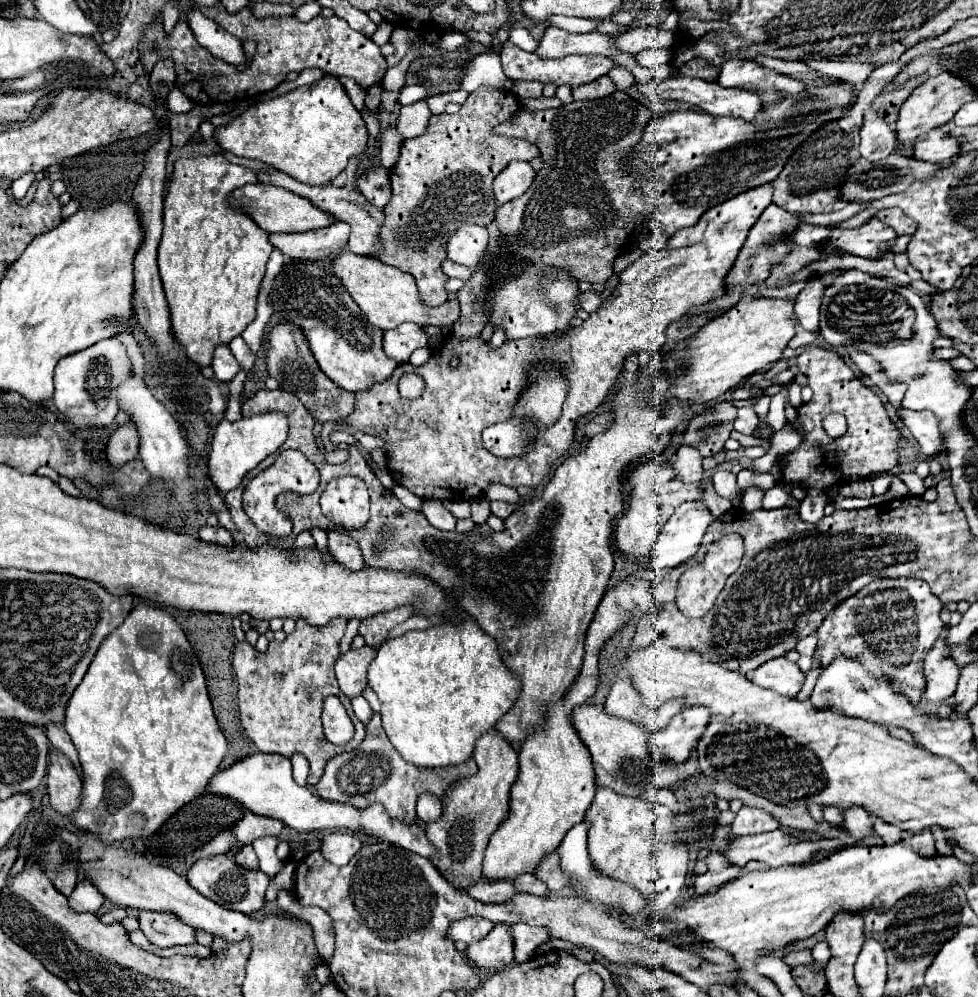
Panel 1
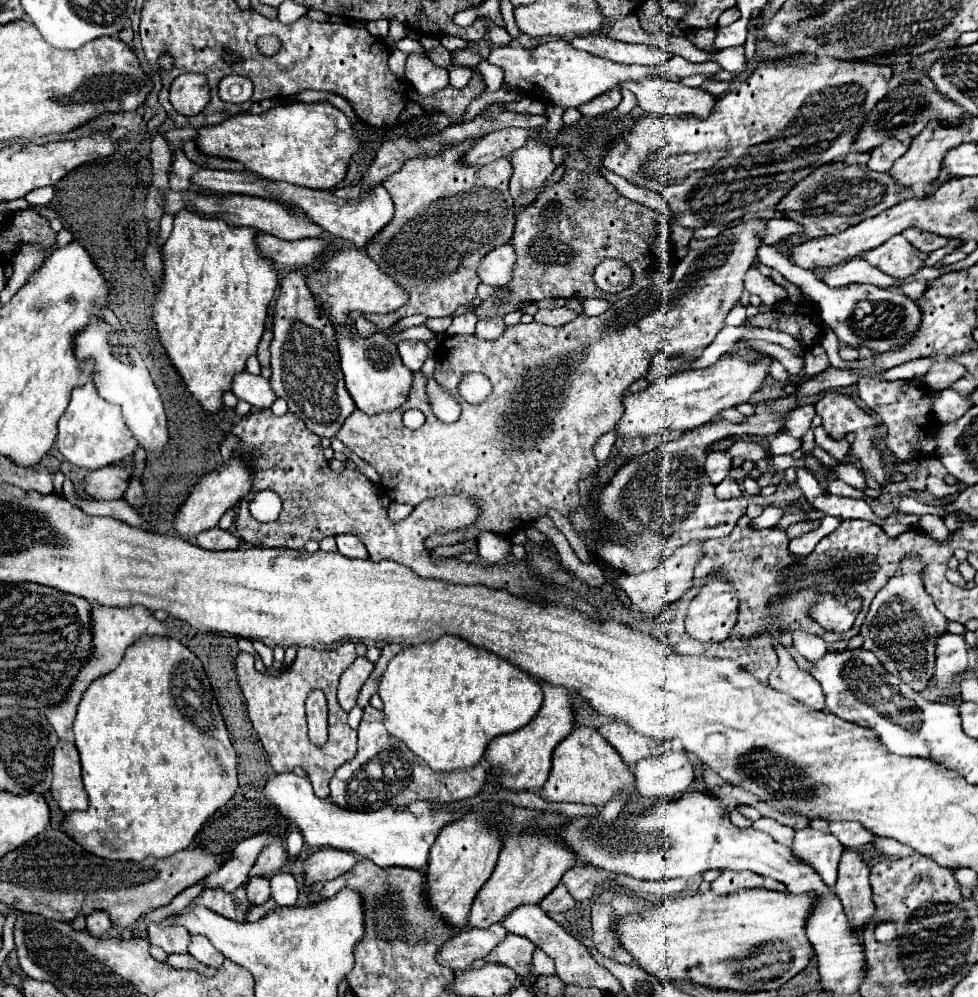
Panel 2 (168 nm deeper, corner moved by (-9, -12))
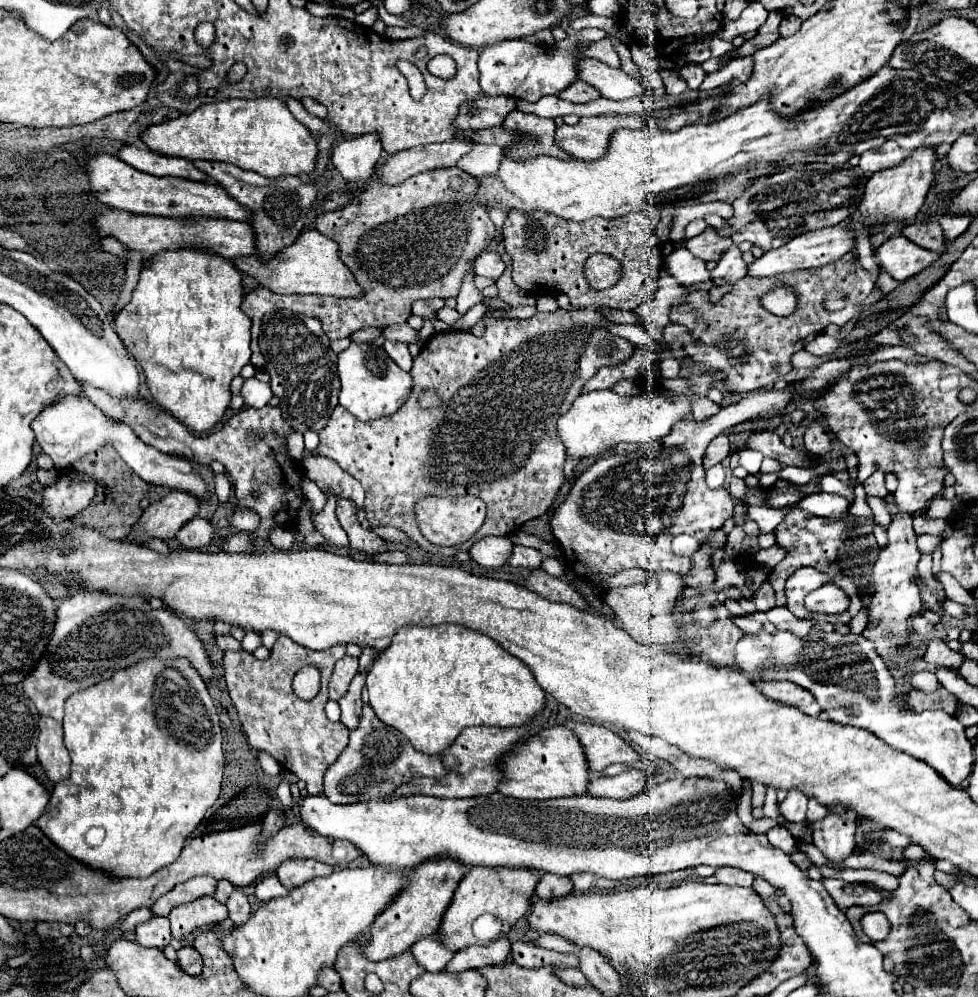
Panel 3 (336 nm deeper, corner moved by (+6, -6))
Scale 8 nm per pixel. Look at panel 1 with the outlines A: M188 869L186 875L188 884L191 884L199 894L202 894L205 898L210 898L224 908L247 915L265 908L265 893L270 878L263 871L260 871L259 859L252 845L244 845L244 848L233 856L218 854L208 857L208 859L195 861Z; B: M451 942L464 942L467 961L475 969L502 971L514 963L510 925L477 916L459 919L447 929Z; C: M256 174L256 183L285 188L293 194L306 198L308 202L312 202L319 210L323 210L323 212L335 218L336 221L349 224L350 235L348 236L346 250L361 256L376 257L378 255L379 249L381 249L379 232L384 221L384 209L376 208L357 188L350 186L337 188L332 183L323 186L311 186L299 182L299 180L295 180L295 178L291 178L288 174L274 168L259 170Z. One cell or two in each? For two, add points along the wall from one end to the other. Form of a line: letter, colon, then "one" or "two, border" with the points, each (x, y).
A: two, border (233, 856), (233, 860), (240, 866), (249, 870), (259, 871)
B: two, border (494, 923), (493, 927), (482, 938), (472, 941), (467, 945)
C: one

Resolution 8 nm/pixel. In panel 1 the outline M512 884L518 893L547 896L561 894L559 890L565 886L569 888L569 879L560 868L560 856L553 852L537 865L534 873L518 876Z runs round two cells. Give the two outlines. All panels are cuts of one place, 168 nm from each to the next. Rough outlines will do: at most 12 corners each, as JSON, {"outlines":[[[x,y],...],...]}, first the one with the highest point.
{"outlines":[[[548,854],[534,875],[551,894],[569,888],[568,875],[560,868],[560,856]],[[534,873],[512,881],[518,893],[547,896],[548,886]]]}

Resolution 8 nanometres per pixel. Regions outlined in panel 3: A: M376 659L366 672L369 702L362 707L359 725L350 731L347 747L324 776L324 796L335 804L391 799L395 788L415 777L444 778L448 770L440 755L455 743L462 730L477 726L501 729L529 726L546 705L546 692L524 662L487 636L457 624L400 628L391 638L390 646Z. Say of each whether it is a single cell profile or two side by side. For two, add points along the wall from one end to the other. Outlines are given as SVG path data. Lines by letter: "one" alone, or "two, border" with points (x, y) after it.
A: two, border (368, 704), (382, 721), (398, 729), (416, 749), (425, 753), (439, 755)

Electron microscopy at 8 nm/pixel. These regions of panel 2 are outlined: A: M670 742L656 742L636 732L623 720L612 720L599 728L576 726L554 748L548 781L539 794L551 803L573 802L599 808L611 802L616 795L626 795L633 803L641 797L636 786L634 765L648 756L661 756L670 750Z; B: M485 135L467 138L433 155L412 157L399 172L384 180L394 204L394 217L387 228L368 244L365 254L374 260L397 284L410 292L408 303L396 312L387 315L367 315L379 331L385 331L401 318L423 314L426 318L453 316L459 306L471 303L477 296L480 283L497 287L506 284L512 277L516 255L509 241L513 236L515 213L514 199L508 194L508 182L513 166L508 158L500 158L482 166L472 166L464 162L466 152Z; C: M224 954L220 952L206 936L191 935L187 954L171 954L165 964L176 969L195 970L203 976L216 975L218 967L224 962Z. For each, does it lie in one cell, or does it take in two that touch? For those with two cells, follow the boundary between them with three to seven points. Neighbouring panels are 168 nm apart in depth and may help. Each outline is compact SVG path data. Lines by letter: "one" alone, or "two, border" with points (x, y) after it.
A: two, border (597, 728), (617, 753), (632, 767)
B: two, border (508, 243), (504, 242), (493, 247), (476, 262), (475, 274), (480, 282)
C: two, border (187, 954), (190, 953), (200, 962), (211, 965), (216, 969)

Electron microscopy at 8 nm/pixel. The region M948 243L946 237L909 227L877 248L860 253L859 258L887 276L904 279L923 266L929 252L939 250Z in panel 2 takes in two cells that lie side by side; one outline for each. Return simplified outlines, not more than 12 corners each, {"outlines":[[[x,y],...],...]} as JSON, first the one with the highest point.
{"outlines":[[[915,227],[901,235],[912,247],[925,253],[949,243],[946,237]],[[896,234],[859,255],[897,279],[914,275],[928,253]]]}

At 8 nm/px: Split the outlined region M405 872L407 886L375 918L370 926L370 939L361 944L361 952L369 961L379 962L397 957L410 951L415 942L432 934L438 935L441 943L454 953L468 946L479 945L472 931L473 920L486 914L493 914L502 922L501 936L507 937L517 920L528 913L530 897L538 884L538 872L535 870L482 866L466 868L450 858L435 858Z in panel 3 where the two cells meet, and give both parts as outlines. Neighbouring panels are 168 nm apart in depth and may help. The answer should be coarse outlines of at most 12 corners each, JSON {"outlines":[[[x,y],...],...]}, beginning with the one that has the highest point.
{"outlines":[[[435,858],[370,926],[372,962],[436,934],[467,868]],[[468,867],[436,933],[454,953],[479,945],[493,914],[507,937],[531,907],[535,870]]]}

